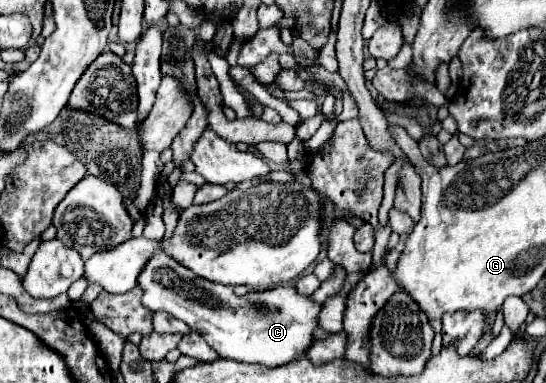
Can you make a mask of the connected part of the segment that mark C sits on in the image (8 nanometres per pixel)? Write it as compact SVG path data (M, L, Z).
M156 252L156 256L152 256L152 260L148 260L148 264L144 264L144 272L140 272L140 280L138 286L142 288L142 304L152 310L152 312L168 312L174 318L186 322L194 332L202 334L202 338L222 356L222 358L230 358L230 360L238 360L238 362L258 362L264 366L280 366L280 364L288 364L290 360L300 358L312 344L312 330L316 328L316 316L320 312L320 304L312 302L306 296L300 296L294 286L276 286L272 290L264 290L264 292L248 292L246 296L238 298L232 288L222 286L222 284L214 284L208 282L196 274L192 274L192 270L176 264L176 260L172 260L170 256L166 256L164 252Z

